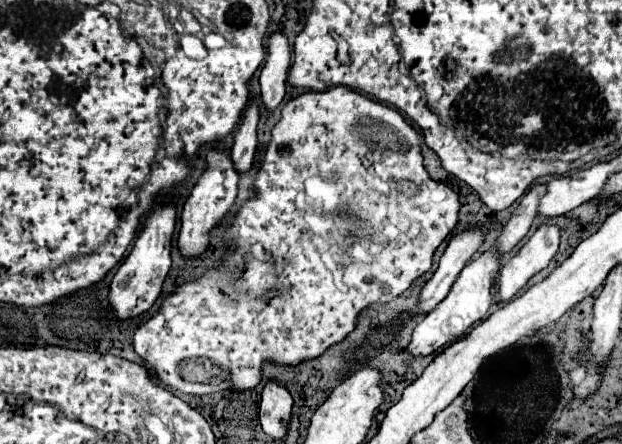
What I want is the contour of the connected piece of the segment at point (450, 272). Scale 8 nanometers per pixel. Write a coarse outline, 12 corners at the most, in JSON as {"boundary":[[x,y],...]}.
{"boundary":[[481,226],[451,238],[415,314],[427,316],[449,294],[483,244]]}

